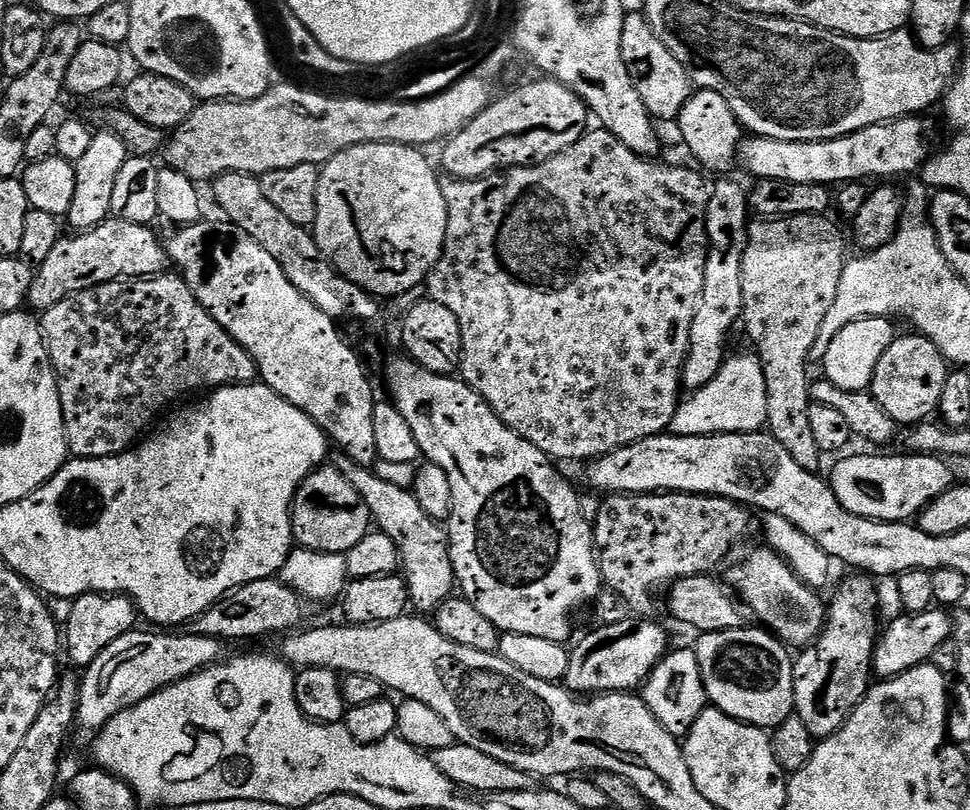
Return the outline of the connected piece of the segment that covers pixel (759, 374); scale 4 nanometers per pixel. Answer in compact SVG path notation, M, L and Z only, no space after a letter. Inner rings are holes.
M756 354L729 355L704 388L681 399L670 429L674 436L713 436L731 432L759 432L768 423L766 374Z

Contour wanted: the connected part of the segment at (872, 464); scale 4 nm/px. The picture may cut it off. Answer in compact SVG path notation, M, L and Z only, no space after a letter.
M907 454L907 455L908 456L848 456L848 455L845 455L843 458L840 458L840 459L845 458L845 460L838 461L837 464L834 465L832 468L832 476L830 475L830 483L832 485L832 489L834 490L834 494L838 498L838 502L842 502L842 506L846 510L850 510L850 514L858 514L862 518L870 518L871 520L881 520L883 524L898 524L901 522L908 522L908 521L911 521L913 518L919 517L920 513L924 511L924 508L926 505L928 505L930 502L934 502L934 498L938 498L942 494L946 494L946 490L950 490L952 488L954 483L954 477L952 477L952 468L950 465L948 465L951 463L949 463L947 459L941 458L935 454Z

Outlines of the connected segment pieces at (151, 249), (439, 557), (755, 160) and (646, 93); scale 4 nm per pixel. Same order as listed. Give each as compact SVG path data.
M109 218L103 220L97 228L92 228L89 232L76 232L72 236L65 235L50 250L46 262L42 262L35 269L36 277L30 286L27 307L42 314L50 306L62 302L62 298L70 298L75 292L81 292L87 288L93 288L106 282L115 280L146 280L150 276L159 276L165 271L164 267L169 267L170 259L165 241L152 233L153 229L147 224L135 224L125 220Z
M339 450L331 453L330 464L340 471L350 486L354 486L354 490L358 490L362 502L366 502L370 510L375 527L384 532L390 542L394 542L400 555L402 575L408 584L411 607L420 614L435 613L436 608L442 606L442 602L446 602L457 587L445 525L430 518L430 514L422 510L422 505L412 491L394 486L394 482L386 482L369 465L354 462L354 458Z
M906 116L902 120L892 120L889 124L866 126L866 130L858 130L833 140L786 142L765 136L752 136L743 141L742 164L744 160L756 180L810 182L829 186L864 182L867 176L907 177L919 173L930 156L928 140L924 137L924 124L920 120L923 119Z
M629 11L624 17L622 26L622 58L630 70L632 80L636 84L638 94L642 94L642 102L646 102L646 110L657 121L675 121L694 95L694 85L687 70L670 54L670 50L648 24L648 17L643 11Z

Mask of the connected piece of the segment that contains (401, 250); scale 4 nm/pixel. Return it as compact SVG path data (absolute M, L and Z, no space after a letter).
M359 144L320 168L320 181L318 182L318 214L314 225L316 244L324 252L324 257L334 265L340 273L350 282L354 282L366 292L377 298L391 298L401 292L409 292L412 288L419 288L428 279L434 265L439 262L440 255L444 253L446 242L446 226L448 225L448 207L446 198L440 189L441 177L436 177L432 164L423 156L419 147L410 144Z

